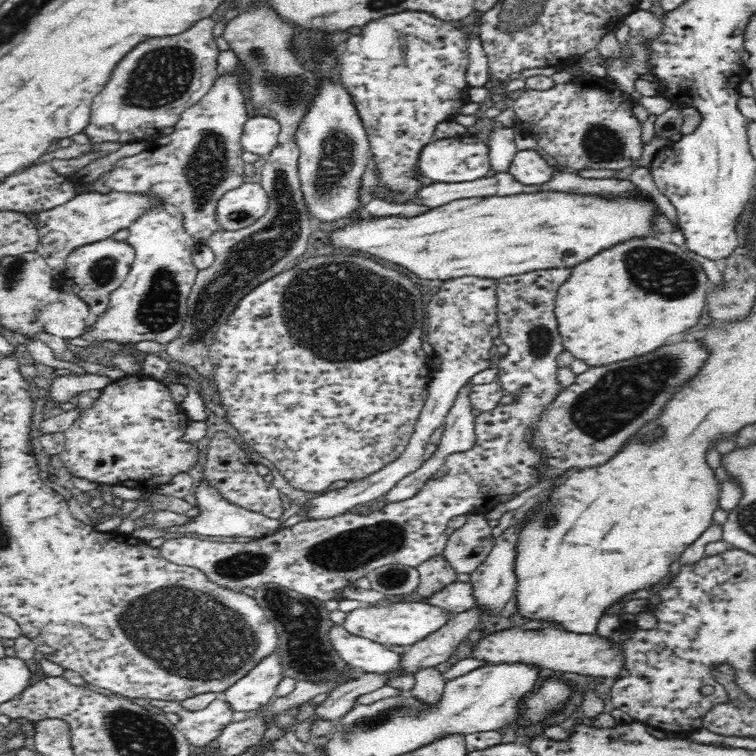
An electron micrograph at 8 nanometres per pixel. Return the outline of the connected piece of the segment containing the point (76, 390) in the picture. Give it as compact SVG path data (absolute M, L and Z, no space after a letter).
M72 372L66 376L58 376L49 388L49 400L55 404L68 402L70 398L88 392L88 390L101 391L114 381L110 376L104 376L104 374Z

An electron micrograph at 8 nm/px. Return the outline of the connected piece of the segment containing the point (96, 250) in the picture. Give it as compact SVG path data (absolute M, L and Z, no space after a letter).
M112 238L102 240L73 250L67 258L65 271L60 280L89 305L91 314L96 318L101 317L108 310L110 294L122 286L134 259L135 252L125 241L116 241Z

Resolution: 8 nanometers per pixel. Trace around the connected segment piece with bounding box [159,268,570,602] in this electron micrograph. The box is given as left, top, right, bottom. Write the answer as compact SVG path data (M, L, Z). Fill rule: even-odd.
M540 270L540 272L530 272L530 274L518 274L518 276L510 276L497 279L497 285L495 290L495 297L497 302L497 323L499 326L499 337L504 341L504 344L508 346L508 353L500 358L498 362L499 373L497 380L503 387L505 394L514 396L514 402L510 404L500 404L498 403L492 410L486 412L480 412L476 418L474 418L474 431L475 431L475 442L471 450L463 451L462 453L455 453L446 458L446 462L440 467L440 470L432 476L426 483L425 488L420 490L414 498L410 500L404 500L404 502L396 502L396 504L386 503L381 509L376 511L368 512L365 509L358 511L353 511L344 516L336 516L336 518L330 518L330 520L322 520L316 522L310 521L300 521L290 527L282 527L278 529L274 534L265 536L261 539L252 539L250 542L211 542L208 540L201 540L194 537L174 537L166 540L166 542L159 548L162 556L166 560L173 562L177 565L184 565L189 567L197 568L202 570L203 573L208 575L208 578L212 582L217 582L222 586L232 588L234 590L243 590L246 587L255 589L258 585L273 582L276 584L281 584L290 590L296 591L301 596L309 596L310 598L316 598L320 602L330 602L330 600L336 600L339 602L342 600L342 595L340 595L340 590L348 588L351 584L358 580L358 578L364 578L367 576L368 572L372 572L375 568L380 568L380 566L386 566L386 564L403 564L406 566L411 566L412 568L417 568L422 565L424 562L428 562L435 557L443 556L444 550L447 546L447 540L449 537L449 527L448 522L451 518L457 517L459 514L470 514L470 512L477 512L478 514L486 514L490 512L492 508L496 508L498 504L502 502L510 502L514 500L520 492L528 490L535 485L538 485L539 482L544 480L546 474L546 466L548 465L549 458L546 458L544 451L538 451L537 444L534 443L535 440L535 429L538 424L541 422L541 415L549 409L549 405L558 398L558 394L564 390L564 386L560 384L558 380L558 370L560 370L560 365L556 362L556 358L565 351L565 346L563 345L559 328L557 327L557 320L555 317L555 298L557 297L558 287L568 278L570 270Z

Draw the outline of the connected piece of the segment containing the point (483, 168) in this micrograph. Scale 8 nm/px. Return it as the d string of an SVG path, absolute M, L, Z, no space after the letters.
M470 134L434 140L421 152L420 170L436 183L477 181L490 172L488 145Z

